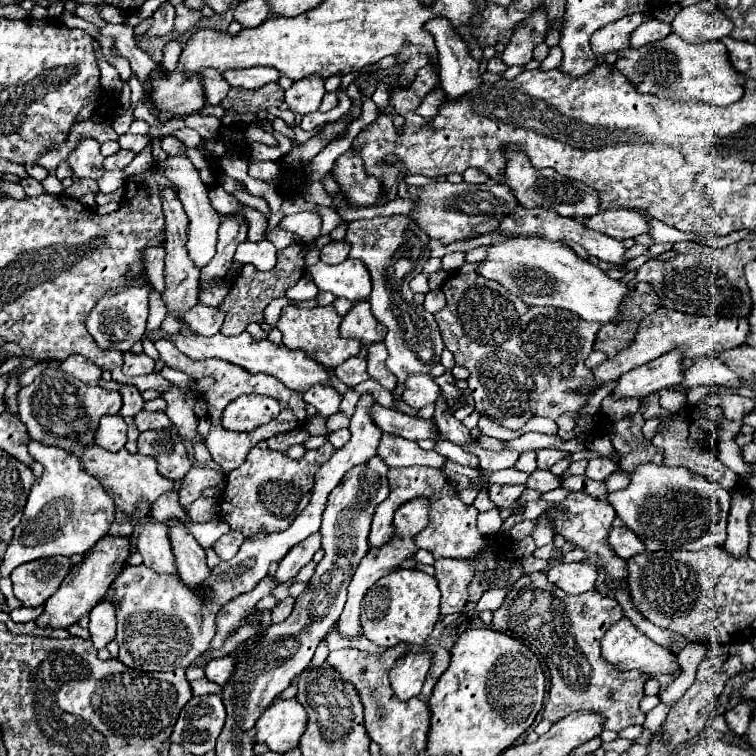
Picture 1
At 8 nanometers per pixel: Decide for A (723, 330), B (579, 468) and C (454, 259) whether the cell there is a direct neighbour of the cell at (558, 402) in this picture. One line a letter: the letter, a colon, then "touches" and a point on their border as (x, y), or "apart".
A: touches (594, 378)
B: apart
C: touches (457, 268)

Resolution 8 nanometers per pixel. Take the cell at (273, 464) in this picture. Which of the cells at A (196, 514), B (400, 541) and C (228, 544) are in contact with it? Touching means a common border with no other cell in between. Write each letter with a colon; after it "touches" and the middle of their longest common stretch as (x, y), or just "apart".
A: touches (218, 506)
B: apart
C: touches (241, 532)

